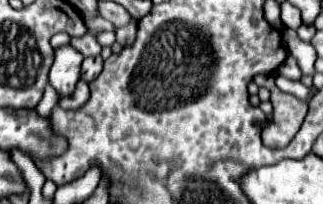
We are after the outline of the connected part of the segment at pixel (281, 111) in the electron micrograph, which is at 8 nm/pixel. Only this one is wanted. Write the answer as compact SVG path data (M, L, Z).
M258 75L254 79L256 85L260 87L266 87L270 93L272 93L272 105L274 105L274 117L272 117L272 125L266 125L264 127L264 143L268 147L274 147L274 149L280 149L280 147L286 147L292 137L298 133L302 121L304 121L304 115L306 115L306 103L296 99L294 95L288 95L288 93L282 93L276 85L274 85L274 79L272 75Z

